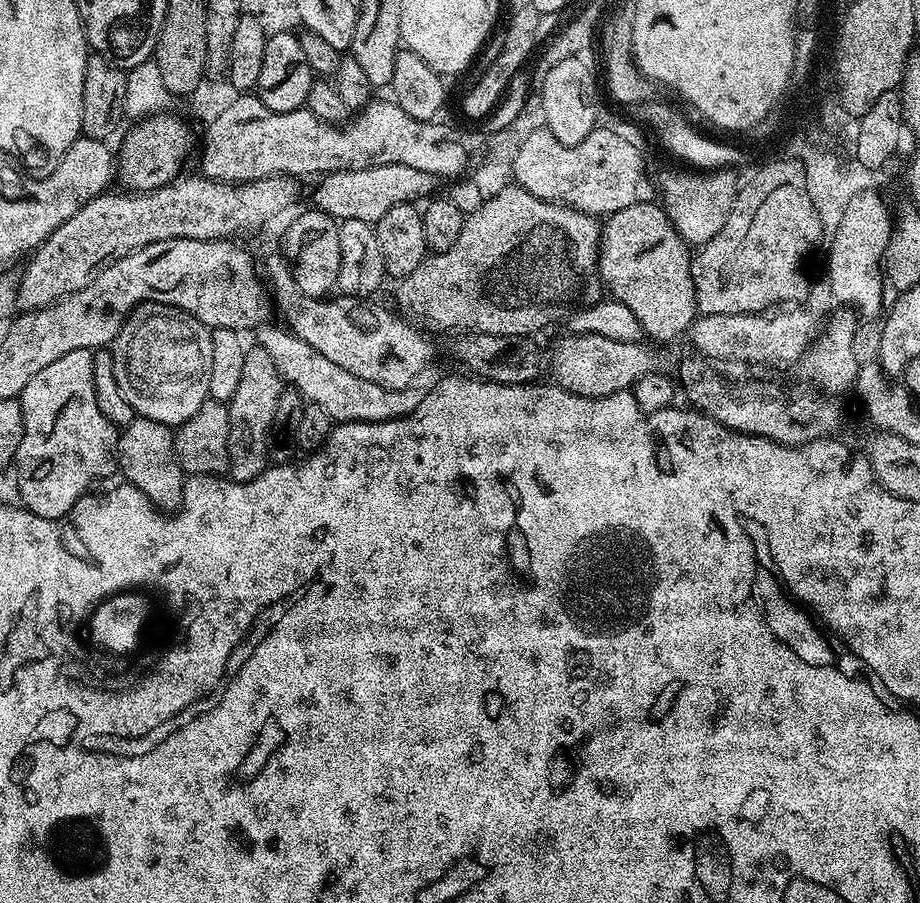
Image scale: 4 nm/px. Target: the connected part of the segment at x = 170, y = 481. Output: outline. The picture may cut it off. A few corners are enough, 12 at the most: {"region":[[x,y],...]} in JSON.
{"region":[[169,425],[119,429],[115,463],[165,514],[186,500]]}

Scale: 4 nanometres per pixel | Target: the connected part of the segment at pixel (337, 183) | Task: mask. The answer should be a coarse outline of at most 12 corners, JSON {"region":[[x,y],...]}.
{"region":[[379,164],[321,175],[312,200],[337,222],[375,222],[431,197],[434,178]]}

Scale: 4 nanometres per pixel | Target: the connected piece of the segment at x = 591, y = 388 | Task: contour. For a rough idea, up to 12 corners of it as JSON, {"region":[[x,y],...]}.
{"region":[[564,334],[555,383],[579,396],[631,389],[661,367],[644,342]]}

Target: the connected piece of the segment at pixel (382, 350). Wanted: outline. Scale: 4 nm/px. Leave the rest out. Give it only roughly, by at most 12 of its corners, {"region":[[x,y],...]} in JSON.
{"region":[[283,255],[266,284],[287,330],[378,386],[432,360],[417,325],[340,294],[302,294]]}

